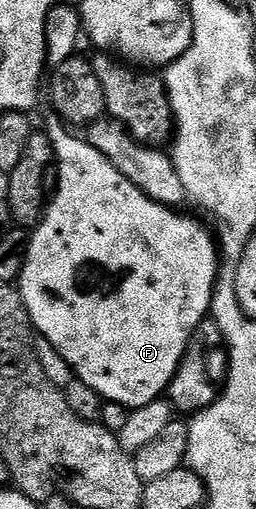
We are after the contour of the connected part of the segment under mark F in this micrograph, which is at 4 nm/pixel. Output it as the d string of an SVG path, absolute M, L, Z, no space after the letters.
M60 134L58 136L55 135L54 145L56 147L54 193L51 195L50 201L47 203L44 216L40 219L39 226L35 227L30 234L28 259L25 260L24 271L22 271L18 279L20 298L24 301L24 307L28 309L28 319L32 321L33 331L35 331L39 337L48 340L50 344L57 349L62 358L66 360L66 364L68 364L73 370L75 377L79 379L79 381L84 382L90 388L94 388L94 392L98 392L105 402L117 402L118 404L128 407L129 411L138 410L143 408L144 405L150 405L150 403L155 402L156 399L159 399L161 395L167 391L168 385L172 383L172 377L176 374L176 369L180 367L180 361L183 360L184 353L188 350L190 343L193 341L194 335L192 335L192 333L199 328L200 321L202 321L203 318L207 319L209 317L212 309L212 293L216 287L216 276L220 273L220 267L222 265L222 255L218 249L218 243L214 237L213 231L209 229L209 227L207 230L207 228L204 227L198 219L187 218L186 215L180 214L184 212L177 212L171 206L163 206L154 200L150 200L150 196L146 196L146 192L142 192L134 184L130 184L130 180L126 180L126 176L122 176L122 172L118 172L118 168L114 168L114 164L110 164L110 160L106 160L106 156L102 156L102 152L98 152L98 148L94 148L88 143L88 141L80 139L79 142L79 140L72 134Z

